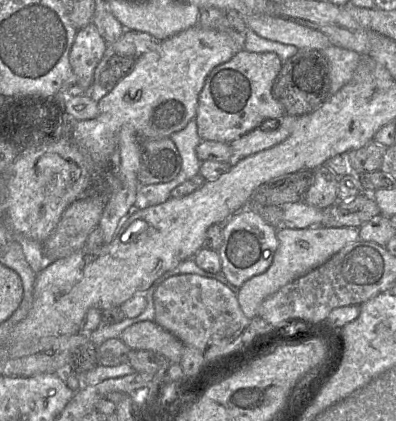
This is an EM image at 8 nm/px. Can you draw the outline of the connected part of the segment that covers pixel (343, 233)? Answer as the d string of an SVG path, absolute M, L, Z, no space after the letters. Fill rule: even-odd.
M321 226L304 229L281 227L277 229L277 239L278 248L270 267L264 273L247 280L237 293L239 306L249 319L258 315L259 307L267 297L286 284L323 265L346 245L356 242L360 238L358 228Z

